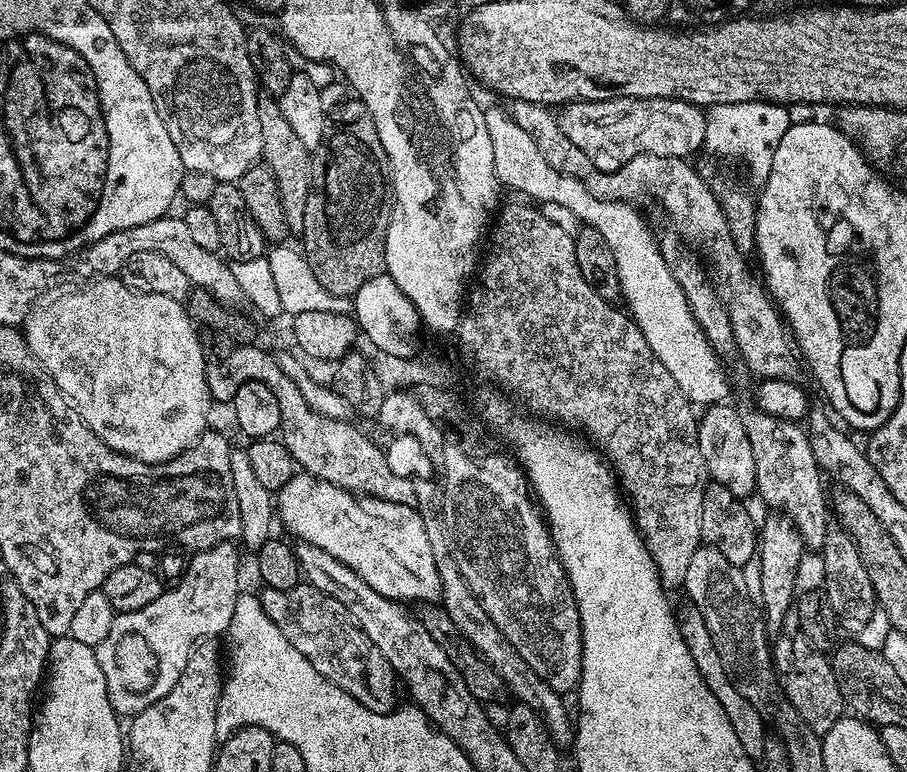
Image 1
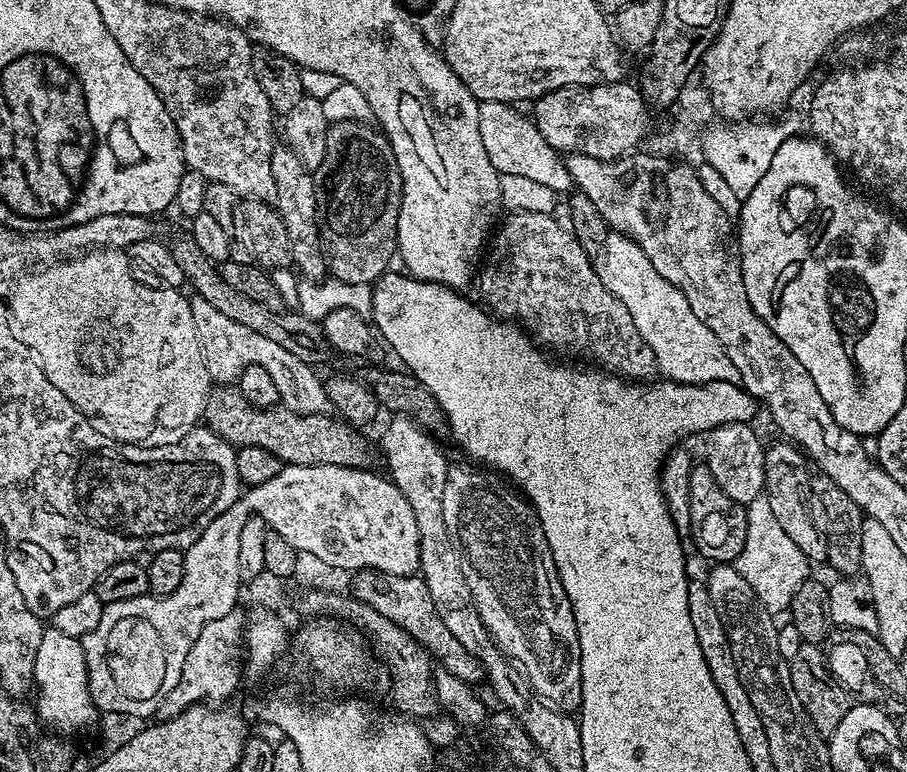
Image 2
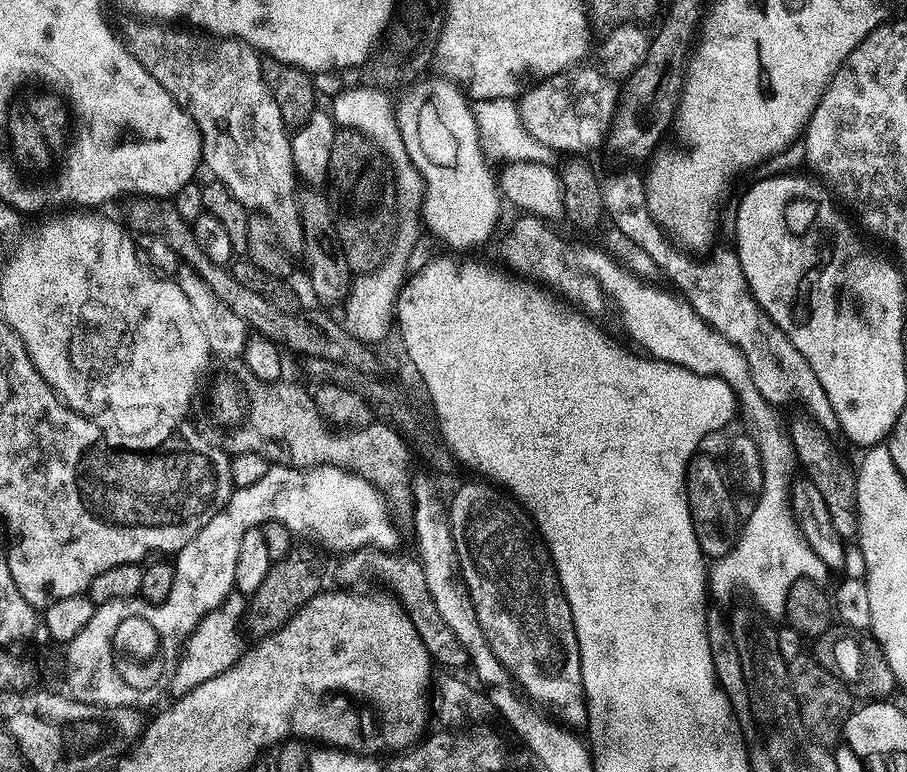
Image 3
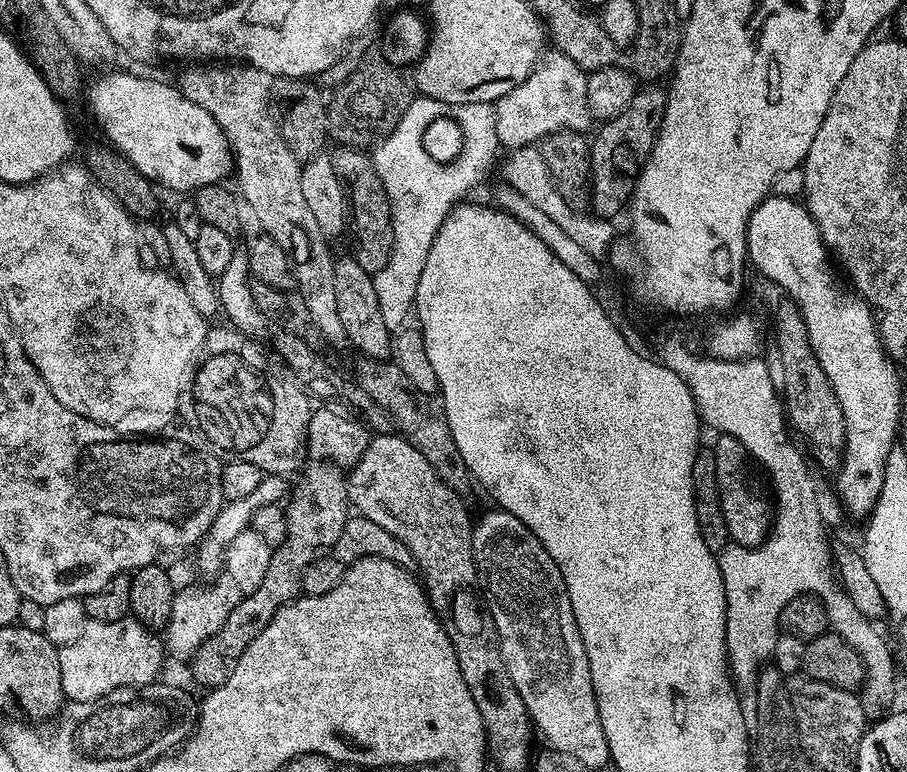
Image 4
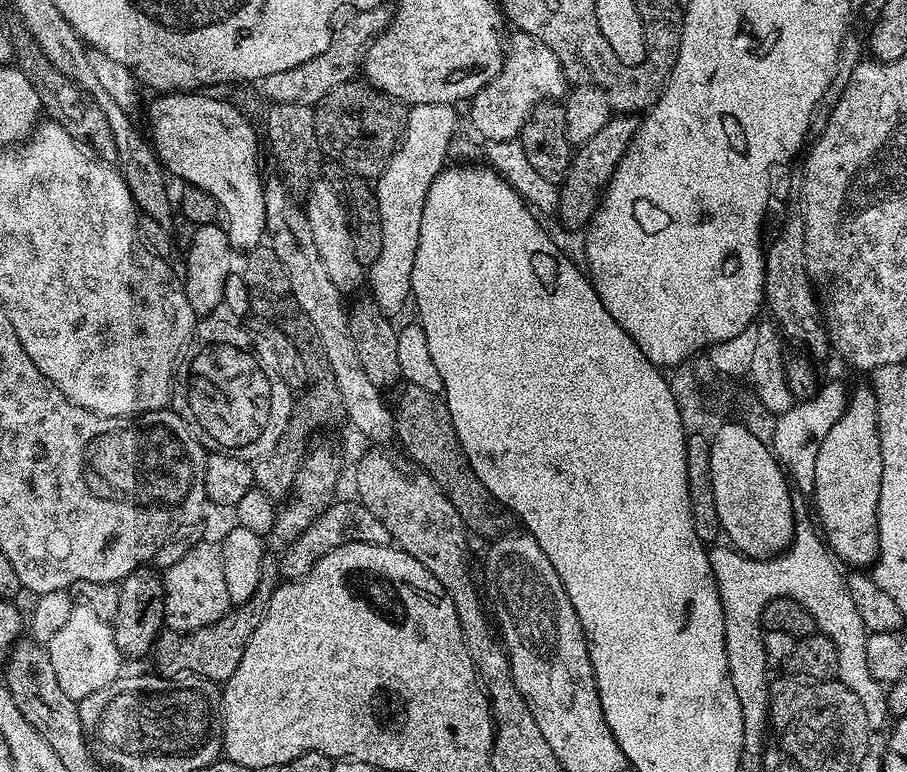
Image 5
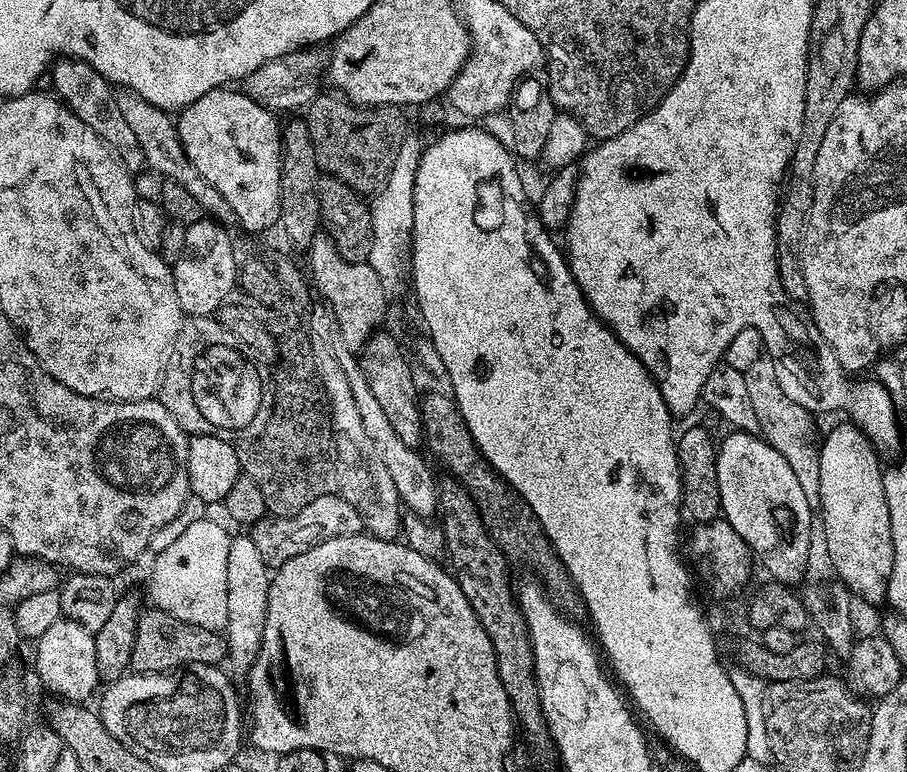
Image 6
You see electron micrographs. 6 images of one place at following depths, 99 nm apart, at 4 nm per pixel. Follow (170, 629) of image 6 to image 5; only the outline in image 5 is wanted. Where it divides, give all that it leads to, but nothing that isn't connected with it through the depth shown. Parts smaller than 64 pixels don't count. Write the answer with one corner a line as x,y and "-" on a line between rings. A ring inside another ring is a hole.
272,554
265,555
258,590
254,590
254,594
246,603
233,607
222,619
208,625
207,628
196,628
193,632
161,631
154,643
154,657
156,656
157,666
161,668
159,671
168,678
187,674
217,682
228,680
230,674
238,670
238,662
242,662
242,650
246,650
250,634
258,630
258,622
262,622
266,606
281,580
282,573
277,557
272,557

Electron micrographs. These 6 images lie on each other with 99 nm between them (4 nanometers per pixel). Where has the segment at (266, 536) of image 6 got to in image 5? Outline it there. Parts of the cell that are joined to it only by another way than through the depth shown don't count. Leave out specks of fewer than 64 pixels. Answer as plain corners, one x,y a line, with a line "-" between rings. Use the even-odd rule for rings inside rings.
337,499
329,504
327,510
302,535
297,536
296,540
284,549
278,563
281,573
288,580
300,580
315,566
318,558
330,554
330,550
348,544
352,540
354,542
366,542
367,544
389,543
390,537
386,526
382,526
382,522
378,522
378,518
374,518
374,514
370,514
366,505
357,502
355,499
352,499
353,501
339,500

